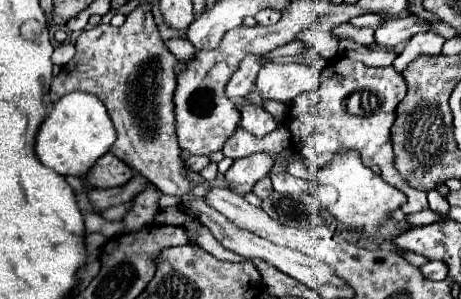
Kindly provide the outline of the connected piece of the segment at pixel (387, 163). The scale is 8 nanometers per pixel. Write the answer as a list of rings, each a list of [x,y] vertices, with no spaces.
[[[339,60],[335,64],[329,70],[333,76],[321,76],[321,84],[315,90],[299,94],[291,102],[285,124],[291,130],[293,148],[305,158],[309,172],[319,170],[319,166],[323,166],[333,156],[333,152],[355,148],[361,154],[363,164],[379,166],[385,182],[407,194],[407,202],[403,204],[405,214],[427,210],[427,192],[407,186],[407,182],[403,182],[403,178],[399,178],[393,168],[389,130],[395,120],[395,106],[407,92],[403,74],[399,74],[393,66],[369,68],[353,60]]]

